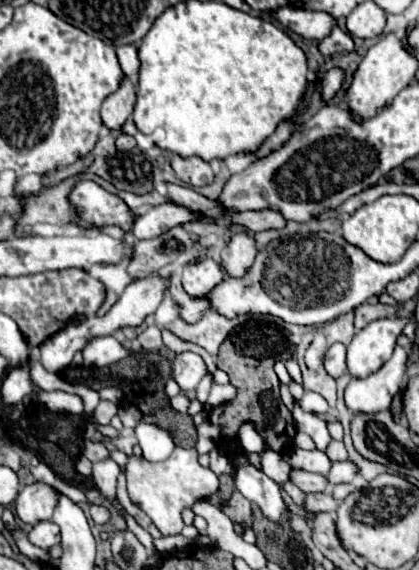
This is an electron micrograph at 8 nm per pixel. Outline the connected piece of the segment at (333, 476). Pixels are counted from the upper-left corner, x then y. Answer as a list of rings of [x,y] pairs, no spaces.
[[[345,460],[345,462],[335,462],[327,474],[327,480],[331,484],[341,484],[341,482],[351,482],[353,476],[357,474],[357,468],[353,462]]]

